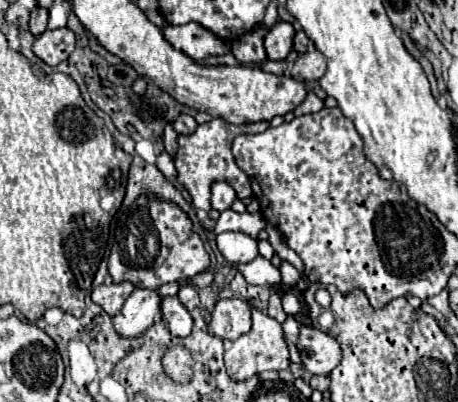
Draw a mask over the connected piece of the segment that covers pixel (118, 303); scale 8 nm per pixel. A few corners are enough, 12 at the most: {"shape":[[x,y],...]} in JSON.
{"shape":[[131,282],[101,284],[91,298],[115,316],[129,294]]}

